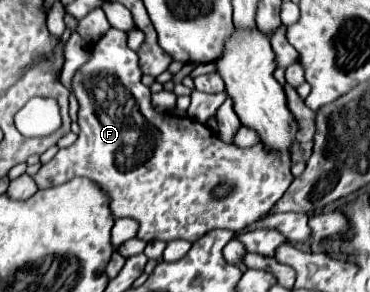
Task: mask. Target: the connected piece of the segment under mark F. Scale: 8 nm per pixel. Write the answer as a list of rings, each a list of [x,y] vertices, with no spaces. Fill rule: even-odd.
[[[110,29],[90,49],[90,61],[72,81],[72,91],[80,103],[78,139],[74,145],[60,149],[50,163],[40,167],[34,175],[38,189],[62,185],[74,177],[96,181],[96,185],[100,185],[100,189],[112,199],[114,219],[136,219],[140,223],[138,237],[144,241],[160,239],[168,243],[174,239],[184,239],[194,243],[206,235],[206,231],[228,229],[236,233],[266,215],[294,179],[290,173],[290,157],[268,153],[262,145],[242,149],[232,143],[224,143],[200,121],[154,111],[150,105],[150,89],[142,85],[140,79],[142,71],[138,65],[138,55],[128,47],[128,33]],[[220,185],[228,185],[232,189],[224,197],[216,197],[214,189]]]

